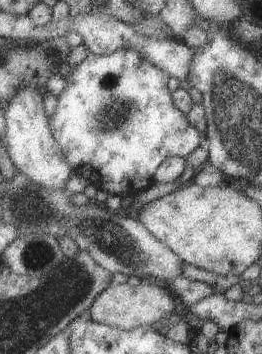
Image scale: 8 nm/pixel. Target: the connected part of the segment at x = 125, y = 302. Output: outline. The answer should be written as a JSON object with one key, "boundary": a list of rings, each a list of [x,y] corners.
{"boundary":[[[142,279],[140,284],[132,286],[111,283],[96,299],[89,309],[87,318],[96,323],[118,327],[130,331],[134,327],[153,325],[162,321],[162,317],[170,316],[176,309],[174,295],[170,293],[166,284],[158,283],[152,279]]]}

